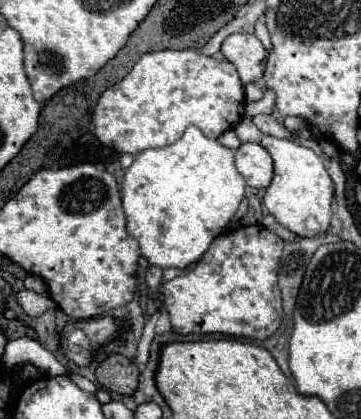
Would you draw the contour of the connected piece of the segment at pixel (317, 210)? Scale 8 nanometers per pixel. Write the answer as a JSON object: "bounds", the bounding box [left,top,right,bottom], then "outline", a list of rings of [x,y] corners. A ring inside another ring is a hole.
{"bounds":[234,116,334,238],"outline":[[[246,116],[238,122],[234,130],[241,143],[258,142],[274,158],[274,180],[266,188],[266,194],[264,194],[266,212],[272,214],[284,228],[288,228],[300,238],[312,238],[312,236],[324,234],[332,218],[334,184],[324,168],[322,158],[316,156],[310,148],[304,148],[288,138],[274,138],[274,136],[262,134]]]}

